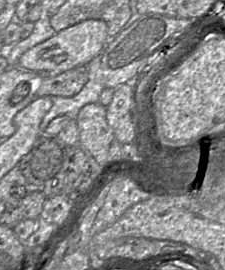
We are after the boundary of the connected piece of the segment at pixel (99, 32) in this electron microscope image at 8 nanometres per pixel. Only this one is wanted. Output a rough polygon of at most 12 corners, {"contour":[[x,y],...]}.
{"contour":[[85,20],[22,54],[18,67],[60,74],[86,66],[108,42]]}

